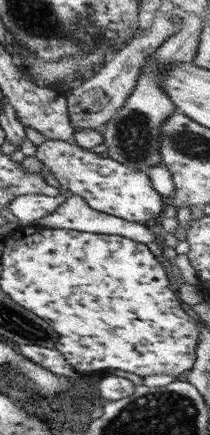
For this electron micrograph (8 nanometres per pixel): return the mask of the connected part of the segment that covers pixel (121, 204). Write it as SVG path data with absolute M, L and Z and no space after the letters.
M45 140L36 147L34 156L42 167L47 167L47 173L53 175L53 179L59 182L60 190L71 191L73 195L79 195L95 211L114 215L128 222L144 223L151 218L157 218L162 210L161 195L151 187L151 181L146 173L137 169L128 169L127 165L121 165L119 161L113 161L108 157L99 157L97 150L85 149L76 143L69 145L65 141Z

